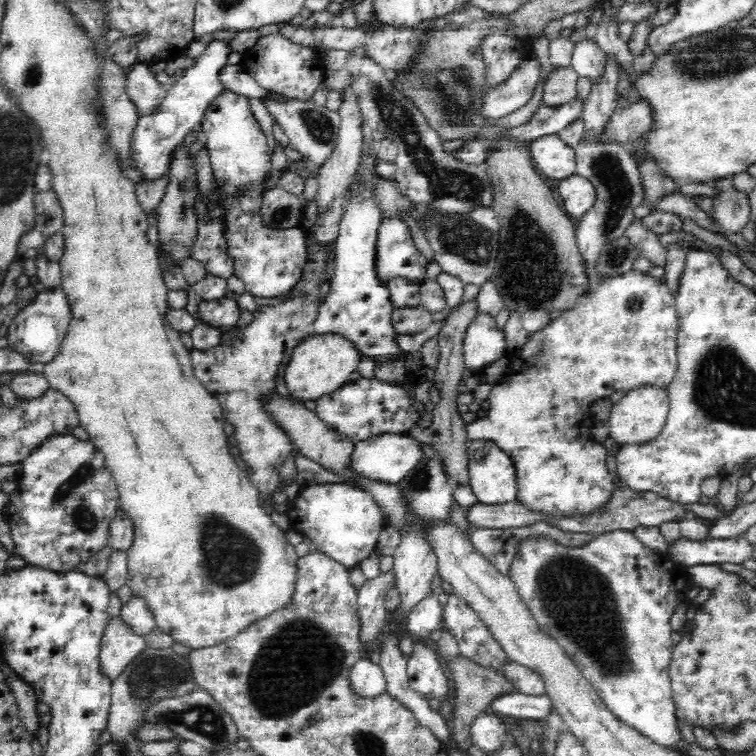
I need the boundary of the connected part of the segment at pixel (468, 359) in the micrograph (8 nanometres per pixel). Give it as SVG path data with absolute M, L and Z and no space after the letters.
M478 313L465 332L464 366L480 376L482 369L507 355L505 334L497 329L493 316Z

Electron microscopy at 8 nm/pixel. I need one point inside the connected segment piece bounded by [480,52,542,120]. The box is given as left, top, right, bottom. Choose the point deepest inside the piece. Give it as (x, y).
(517, 90)

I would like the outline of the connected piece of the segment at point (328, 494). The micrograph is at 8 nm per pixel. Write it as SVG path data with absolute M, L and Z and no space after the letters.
M345 483L301 486L296 498L283 511L291 529L308 536L313 549L334 558L348 569L357 566L374 552L379 534L386 526L382 510L370 493Z

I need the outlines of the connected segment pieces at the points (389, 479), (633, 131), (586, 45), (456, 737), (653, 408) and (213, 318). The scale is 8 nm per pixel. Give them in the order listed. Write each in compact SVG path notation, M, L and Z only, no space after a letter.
M386 433L357 443L354 446L348 468L352 469L356 477L364 477L364 480L398 484L424 458L425 455L419 441L410 436L404 436L404 434Z
M648 101L630 103L626 108L616 106L606 128L600 134L602 143L628 144L631 136L641 136L652 126L652 107Z
M587 38L575 44L571 66L580 78L590 78L590 82L598 82L600 74L604 74L607 56L594 40Z
M460 655L452 658L447 663L452 673L452 680L454 680L454 698L452 699L454 703L452 721L454 724L452 724L450 740L455 742L458 750L466 753L470 745L473 744L469 732L472 729L471 724L475 721L475 718L486 710L488 703L494 697L515 690L515 688L496 669L474 664L468 658L463 658Z
M647 385L630 390L622 399L614 404L606 426L609 437L618 448L630 443L648 443L656 439L667 422L669 414L669 397L667 390L662 387Z
M227 297L213 299L212 302L201 300L196 306L196 316L200 317L204 324L216 328L228 328L236 326L240 318L240 310L238 303Z

